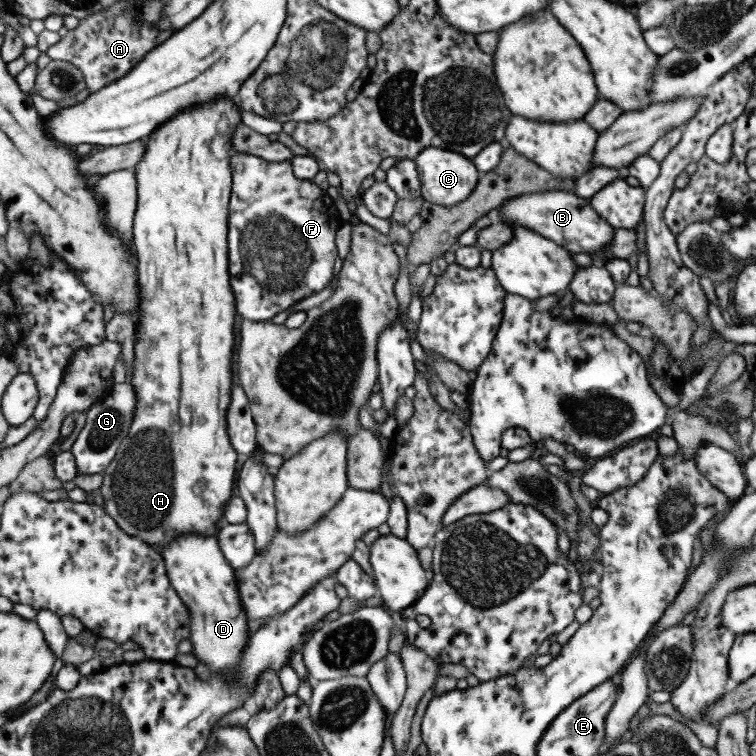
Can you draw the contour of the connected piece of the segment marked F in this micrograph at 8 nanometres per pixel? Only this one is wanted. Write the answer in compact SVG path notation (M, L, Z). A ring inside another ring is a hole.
M233 152L230 159L230 166L232 194L229 200L227 246L230 285L232 286L232 291L234 291L236 311L243 320L250 322L270 322L277 314L290 309L296 302L302 301L312 296L312 294L330 287L330 283L333 281L334 264L338 258L334 238L336 232L338 232L338 228L340 228L345 221L342 220L342 216L338 215L338 208L334 205L334 199L332 199L323 188L320 188L313 180L300 180L294 176L290 160L268 161L250 153Z

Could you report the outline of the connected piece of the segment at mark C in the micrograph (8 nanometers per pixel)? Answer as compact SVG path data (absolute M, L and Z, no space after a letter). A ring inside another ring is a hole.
M425 148L416 158L418 172L421 176L421 196L424 201L442 206L454 206L466 200L475 189L480 177L479 170L471 159L457 152L448 152L442 148Z

